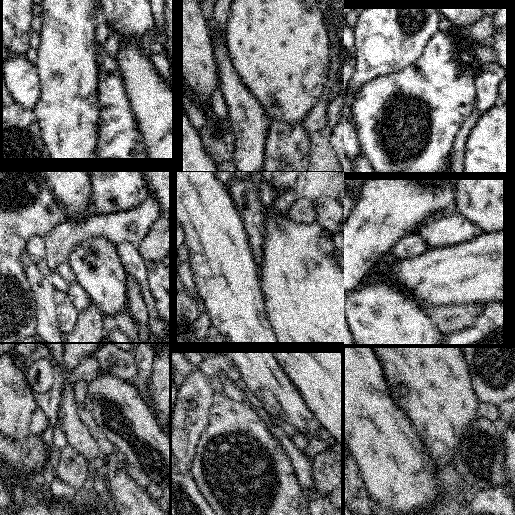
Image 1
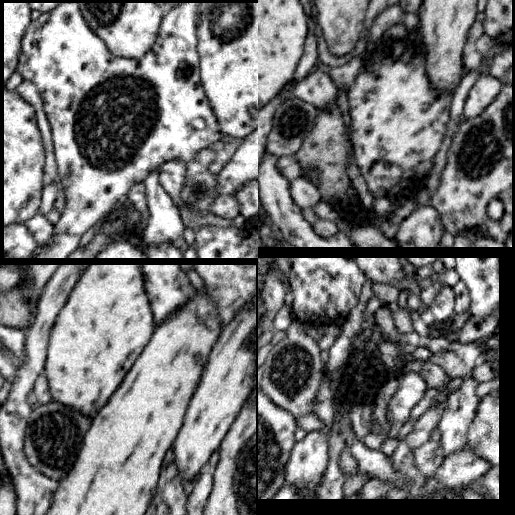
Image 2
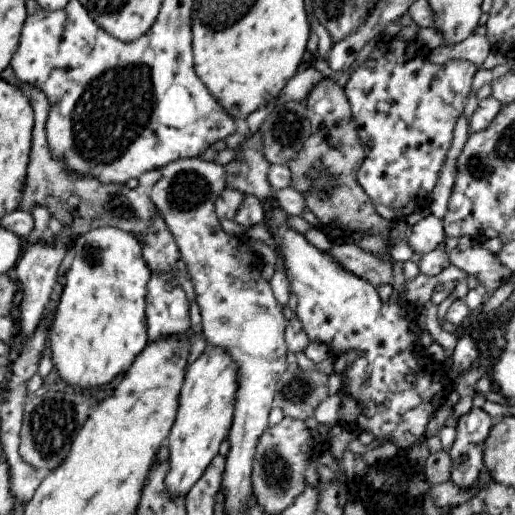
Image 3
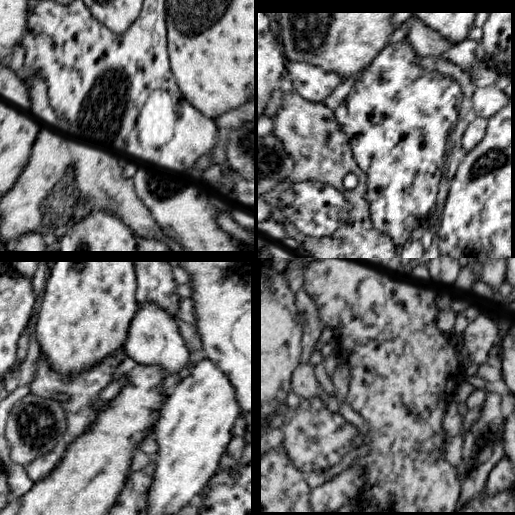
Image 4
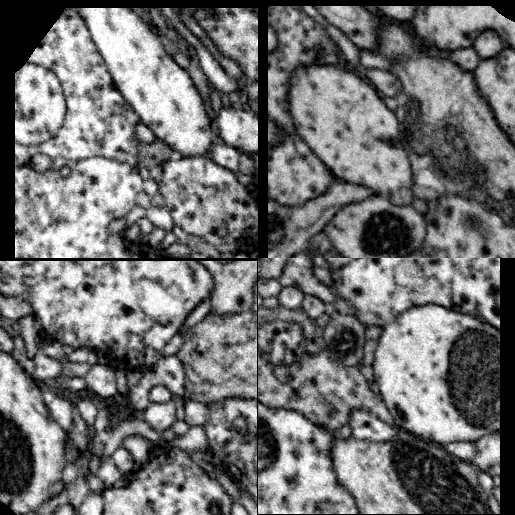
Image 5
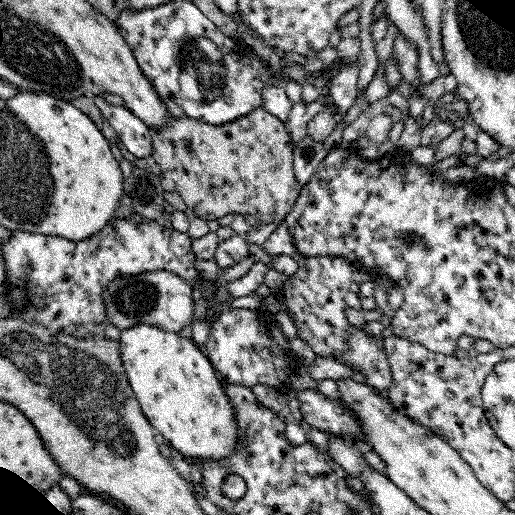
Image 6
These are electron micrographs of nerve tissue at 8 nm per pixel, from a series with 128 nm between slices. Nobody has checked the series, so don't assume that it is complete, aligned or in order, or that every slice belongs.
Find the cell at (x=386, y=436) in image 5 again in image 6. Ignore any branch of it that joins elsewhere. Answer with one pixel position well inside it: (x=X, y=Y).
(x=135, y=136)

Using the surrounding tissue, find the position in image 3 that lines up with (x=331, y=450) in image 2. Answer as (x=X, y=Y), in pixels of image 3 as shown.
(x=351, y=462)

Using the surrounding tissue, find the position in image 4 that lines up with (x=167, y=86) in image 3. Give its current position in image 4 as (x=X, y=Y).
(x=150, y=91)

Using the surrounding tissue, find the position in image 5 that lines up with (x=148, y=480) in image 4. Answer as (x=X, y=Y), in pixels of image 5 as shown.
(x=148, y=46)

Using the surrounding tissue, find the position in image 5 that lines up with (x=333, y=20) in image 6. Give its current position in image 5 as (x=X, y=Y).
(x=144, y=485)

